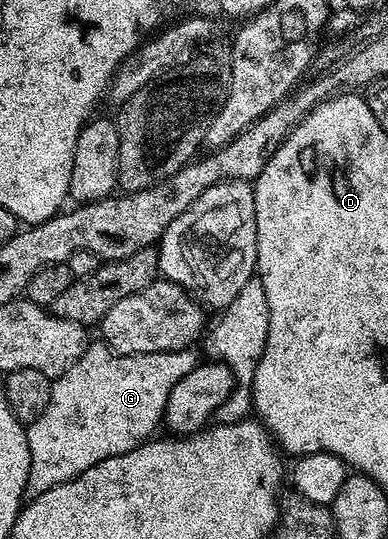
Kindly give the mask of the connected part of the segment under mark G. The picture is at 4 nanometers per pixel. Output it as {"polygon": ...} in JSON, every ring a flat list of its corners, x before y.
{"polygon":[[103,343,89,344,72,366,52,381,47,407,36,421,27,426,26,440,30,447,27,496,34,498,42,495,42,491,50,491,50,487,58,487,58,483,66,483,72,477,82,475,82,471,94,467,94,463,122,455,149,440,157,432,155,429,161,428,164,408,174,383,178,383,182,375,190,375,190,371,196,368,196,351,189,347,165,353,121,355,113,353]]}

